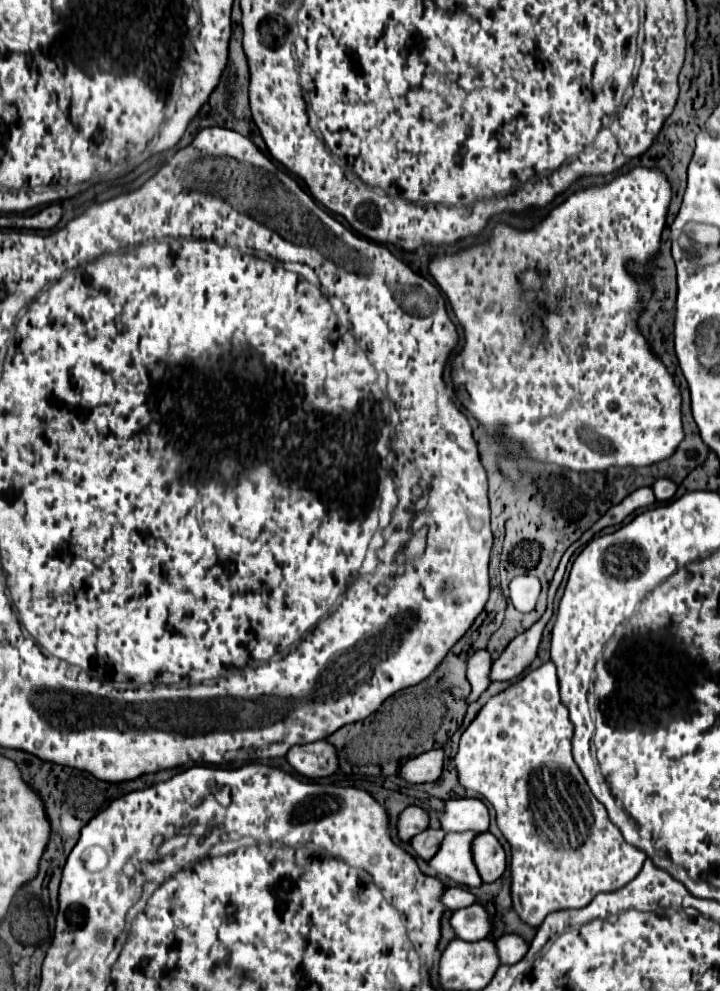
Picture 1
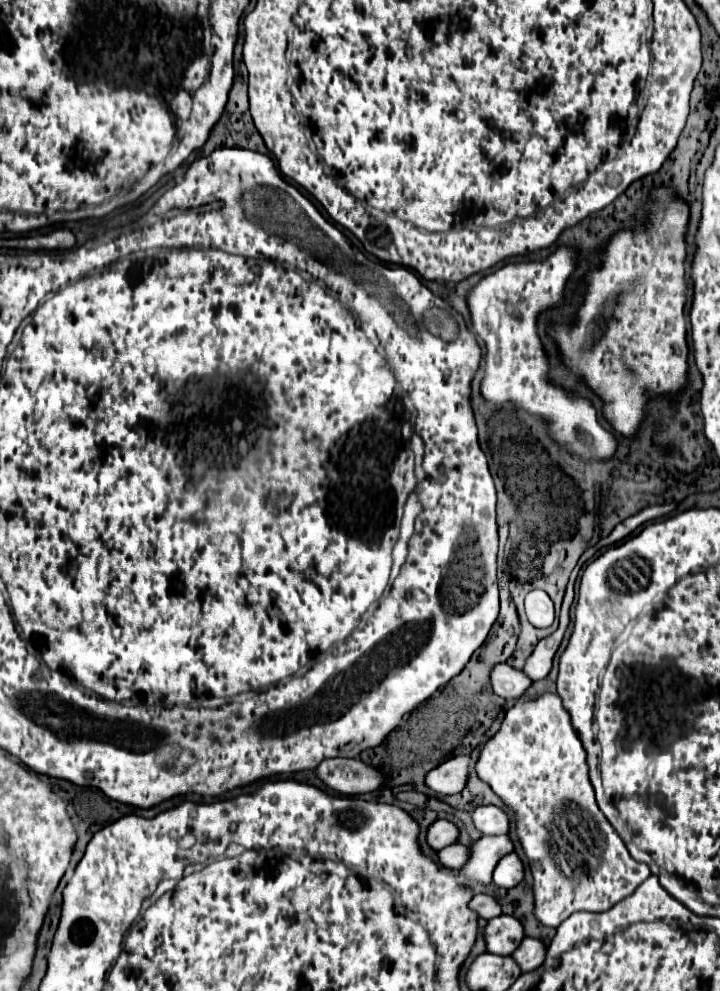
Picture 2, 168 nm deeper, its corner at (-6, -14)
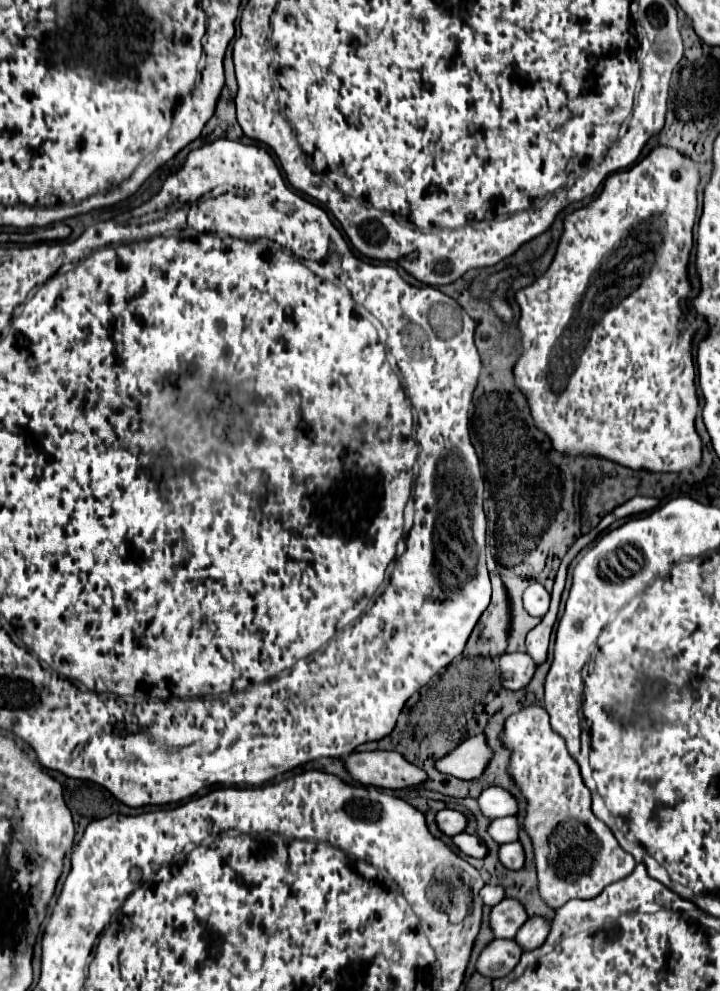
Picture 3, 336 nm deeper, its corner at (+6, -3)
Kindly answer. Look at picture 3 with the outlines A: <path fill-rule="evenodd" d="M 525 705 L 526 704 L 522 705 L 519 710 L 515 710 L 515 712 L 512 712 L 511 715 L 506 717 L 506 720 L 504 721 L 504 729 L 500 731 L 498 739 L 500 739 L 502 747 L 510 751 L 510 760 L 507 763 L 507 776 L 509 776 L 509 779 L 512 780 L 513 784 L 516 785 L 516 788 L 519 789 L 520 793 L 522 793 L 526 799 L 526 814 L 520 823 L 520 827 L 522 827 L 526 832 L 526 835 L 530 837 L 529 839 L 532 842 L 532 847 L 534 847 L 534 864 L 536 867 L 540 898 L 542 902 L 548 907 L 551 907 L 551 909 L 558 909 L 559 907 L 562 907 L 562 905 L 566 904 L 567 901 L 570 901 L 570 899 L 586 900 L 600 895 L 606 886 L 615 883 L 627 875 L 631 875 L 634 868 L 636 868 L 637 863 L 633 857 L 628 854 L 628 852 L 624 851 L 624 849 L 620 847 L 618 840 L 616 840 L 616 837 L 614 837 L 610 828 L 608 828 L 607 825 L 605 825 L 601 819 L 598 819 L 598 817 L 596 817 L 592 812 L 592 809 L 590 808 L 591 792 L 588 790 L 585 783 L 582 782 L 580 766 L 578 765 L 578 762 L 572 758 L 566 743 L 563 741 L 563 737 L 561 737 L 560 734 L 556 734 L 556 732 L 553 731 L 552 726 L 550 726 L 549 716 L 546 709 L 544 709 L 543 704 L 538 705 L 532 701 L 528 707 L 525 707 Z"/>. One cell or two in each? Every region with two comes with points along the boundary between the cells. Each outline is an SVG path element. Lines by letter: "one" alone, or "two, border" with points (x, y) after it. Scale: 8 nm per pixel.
A: one

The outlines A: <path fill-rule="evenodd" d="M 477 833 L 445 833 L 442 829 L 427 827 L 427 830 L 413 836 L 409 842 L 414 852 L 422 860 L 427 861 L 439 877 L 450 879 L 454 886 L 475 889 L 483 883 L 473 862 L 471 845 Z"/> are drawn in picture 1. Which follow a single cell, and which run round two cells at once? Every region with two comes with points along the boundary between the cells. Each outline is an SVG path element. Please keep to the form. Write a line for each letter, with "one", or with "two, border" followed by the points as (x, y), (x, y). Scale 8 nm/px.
A: two, border (445, 833), (435, 854), (427, 861)

